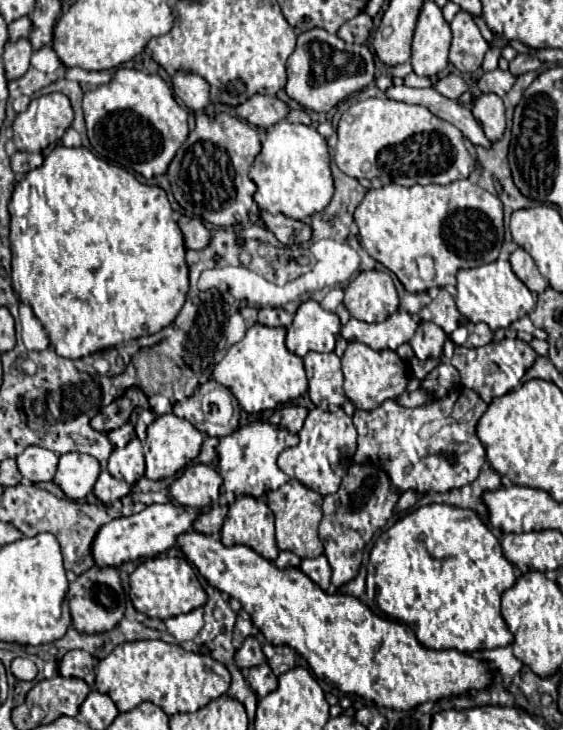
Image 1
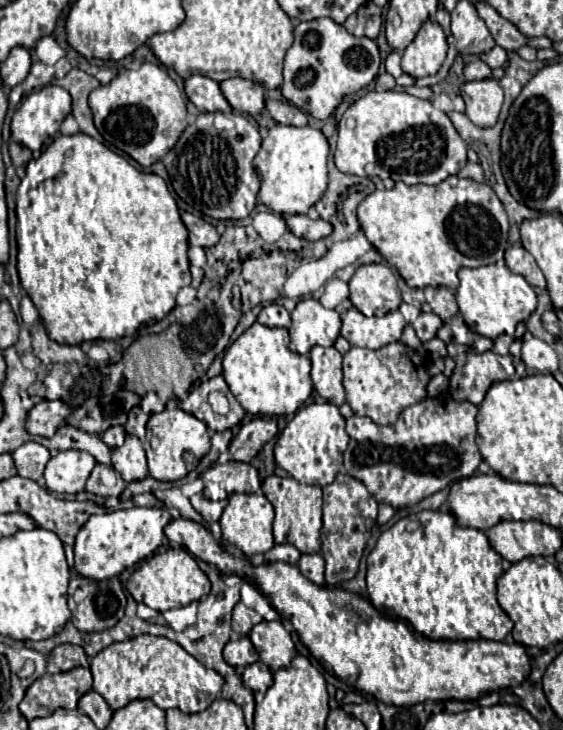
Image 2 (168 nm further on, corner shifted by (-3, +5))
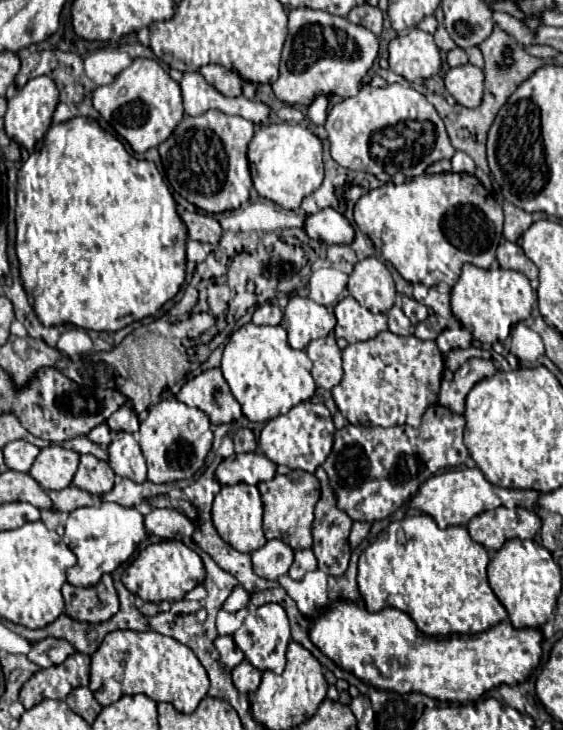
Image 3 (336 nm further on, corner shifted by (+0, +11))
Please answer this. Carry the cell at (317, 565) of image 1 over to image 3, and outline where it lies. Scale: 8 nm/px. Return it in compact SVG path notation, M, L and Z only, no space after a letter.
M297 550L295 560L289 568L289 576L293 580L303 580L303 576L311 570L317 570L317 558L315 558L313 550Z

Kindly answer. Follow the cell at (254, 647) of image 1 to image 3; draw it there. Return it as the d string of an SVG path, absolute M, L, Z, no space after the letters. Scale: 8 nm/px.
M219 636L217 640L215 640L215 648L217 648L217 652L219 652L219 662L223 664L223 666L227 666L227 668L235 668L237 664L241 664L243 662L243 652L235 646L235 642L233 642L233 638L231 636Z

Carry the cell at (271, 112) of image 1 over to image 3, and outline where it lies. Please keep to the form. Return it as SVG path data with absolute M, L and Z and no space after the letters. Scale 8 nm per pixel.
M207 64L205 68L199 68L199 72L221 94L225 94L225 96L241 96L243 80L239 78L239 74L223 68L223 66L215 66L215 64Z

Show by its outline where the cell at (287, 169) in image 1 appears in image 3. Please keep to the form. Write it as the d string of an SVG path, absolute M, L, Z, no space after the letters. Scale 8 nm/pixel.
M279 122L261 126L249 142L247 160L253 176L253 186L261 198L275 202L285 210L297 210L301 200L315 192L323 182L323 150L321 140L299 124Z

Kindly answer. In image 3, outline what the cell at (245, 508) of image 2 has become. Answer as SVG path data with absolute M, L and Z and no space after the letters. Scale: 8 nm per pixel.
M235 484L235 486L221 486L219 494L213 500L211 520L213 520L213 526L217 528L219 536L227 544L231 544L239 552L251 554L267 542L263 528L261 528L261 514L263 514L263 502L261 502L257 486Z

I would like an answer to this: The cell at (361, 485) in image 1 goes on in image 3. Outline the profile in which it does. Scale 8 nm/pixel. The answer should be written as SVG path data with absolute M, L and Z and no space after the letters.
M317 468L315 470L315 476L319 478L321 482L321 500L317 502L315 506L315 520L313 520L313 552L315 552L315 558L319 560L319 570L323 570L327 576L341 576L345 570L347 570L347 564L349 564L349 556L351 556L351 548L349 548L349 542L347 542L347 536L349 536L349 530L351 530L351 524L353 520L337 510L335 506L335 496L333 496L333 490L329 488L327 484L327 474L323 468Z

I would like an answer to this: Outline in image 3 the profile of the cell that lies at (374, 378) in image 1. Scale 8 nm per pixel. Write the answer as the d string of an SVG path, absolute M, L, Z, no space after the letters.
M385 330L381 332L381 336L375 336L373 340L349 344L343 350L343 380L331 390L331 396L349 424L369 424L381 428L397 424L417 426L421 424L421 416L425 414L425 410L437 402L443 370L445 370L443 354L433 340L419 340L415 336L397 336Z

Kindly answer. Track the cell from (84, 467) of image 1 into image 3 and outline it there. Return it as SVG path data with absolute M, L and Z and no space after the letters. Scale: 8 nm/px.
M47 446L35 458L29 476L37 480L43 490L67 488L77 472L79 454L63 446Z

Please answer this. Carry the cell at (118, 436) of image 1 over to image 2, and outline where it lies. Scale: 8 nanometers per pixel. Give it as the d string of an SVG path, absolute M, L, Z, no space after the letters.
M112 426L104 432L102 440L110 446L110 448L116 448L116 446L122 446L124 444L124 436L126 436L126 430L124 426Z

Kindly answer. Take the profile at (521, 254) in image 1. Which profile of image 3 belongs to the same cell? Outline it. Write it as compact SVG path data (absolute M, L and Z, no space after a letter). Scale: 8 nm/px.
M503 240L497 248L497 262L501 268L515 270L515 272L525 274L529 280L537 280L537 274L539 274L537 266L525 256L525 252L521 250L519 244Z

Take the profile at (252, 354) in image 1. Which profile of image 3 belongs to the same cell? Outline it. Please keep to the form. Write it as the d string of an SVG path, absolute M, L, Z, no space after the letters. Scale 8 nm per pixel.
M245 324L235 330L225 346L221 370L231 394L251 422L267 422L289 412L289 408L311 400L317 388L311 376L309 356L287 344L287 332L281 326Z

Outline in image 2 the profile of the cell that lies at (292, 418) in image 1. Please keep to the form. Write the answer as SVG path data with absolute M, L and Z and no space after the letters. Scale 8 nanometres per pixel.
M254 418L238 430L238 434L232 438L228 446L228 454L232 460L238 462L250 462L266 442L276 438L278 434L278 422L274 418Z

